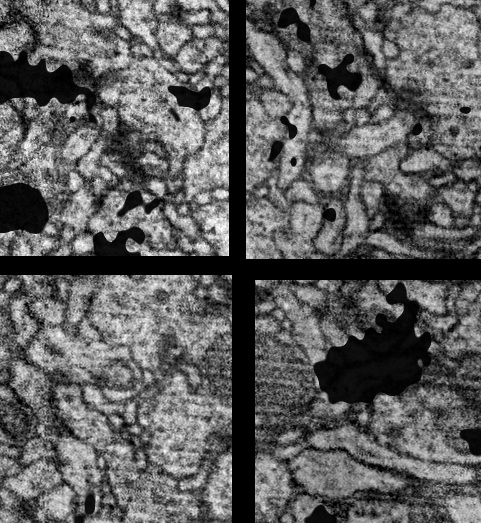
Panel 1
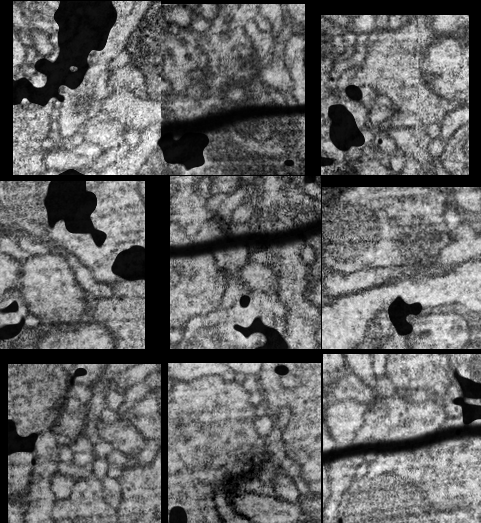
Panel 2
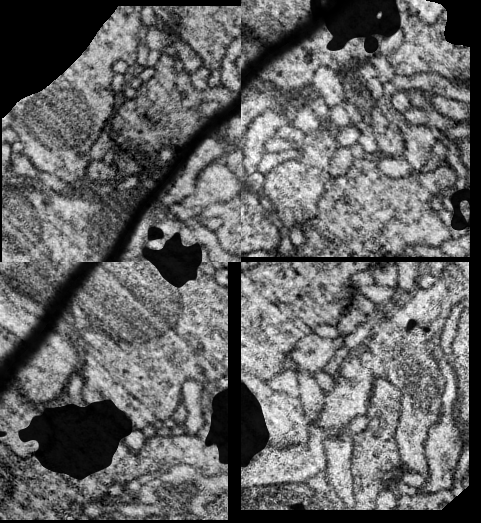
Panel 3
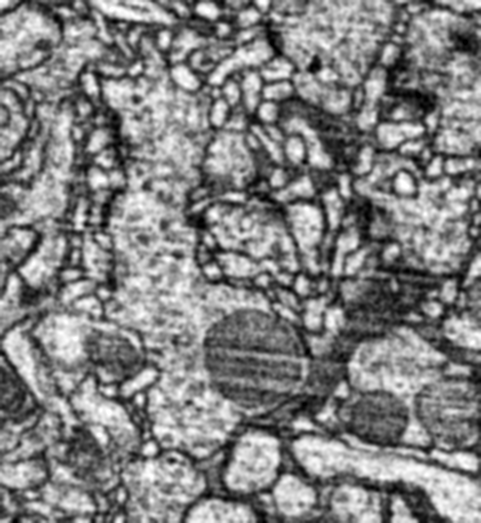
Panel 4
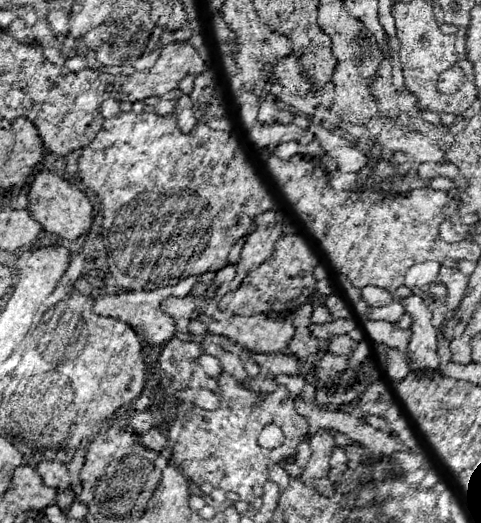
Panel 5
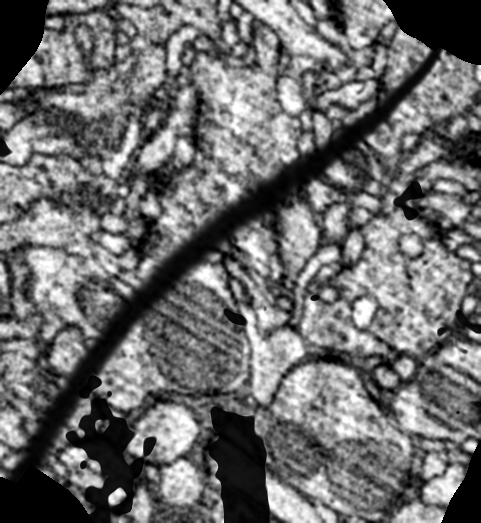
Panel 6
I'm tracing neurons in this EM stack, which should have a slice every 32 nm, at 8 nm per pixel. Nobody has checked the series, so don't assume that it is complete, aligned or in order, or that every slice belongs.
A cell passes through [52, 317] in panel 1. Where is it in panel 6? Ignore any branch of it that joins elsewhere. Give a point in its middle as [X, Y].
[114, 244]

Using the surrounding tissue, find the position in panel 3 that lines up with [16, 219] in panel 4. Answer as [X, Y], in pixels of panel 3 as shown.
[402, 383]

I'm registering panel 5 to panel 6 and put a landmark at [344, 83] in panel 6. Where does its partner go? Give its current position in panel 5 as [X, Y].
[436, 329]

